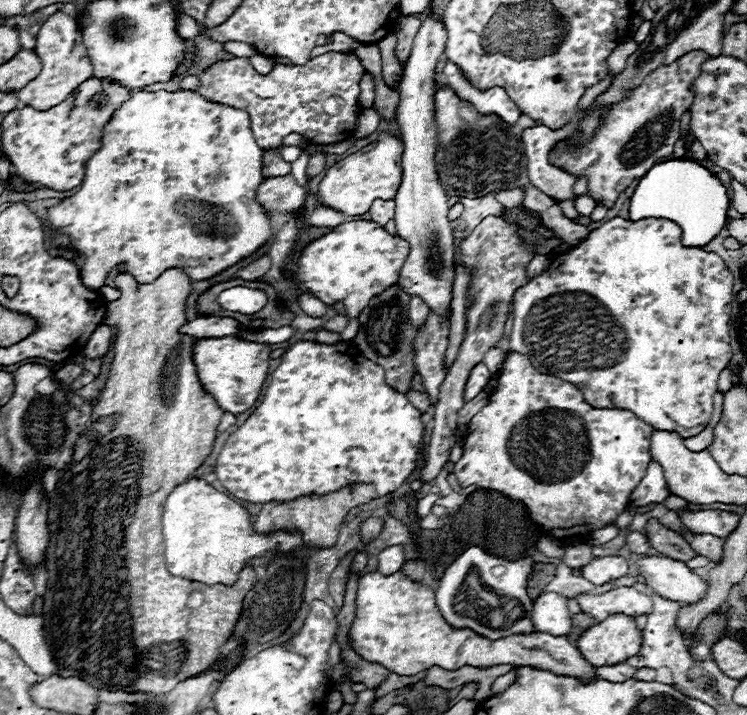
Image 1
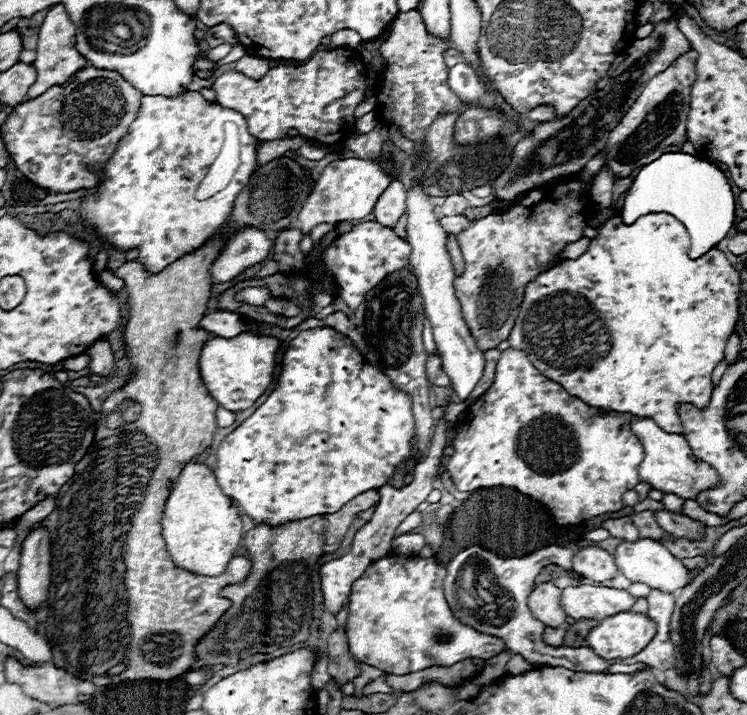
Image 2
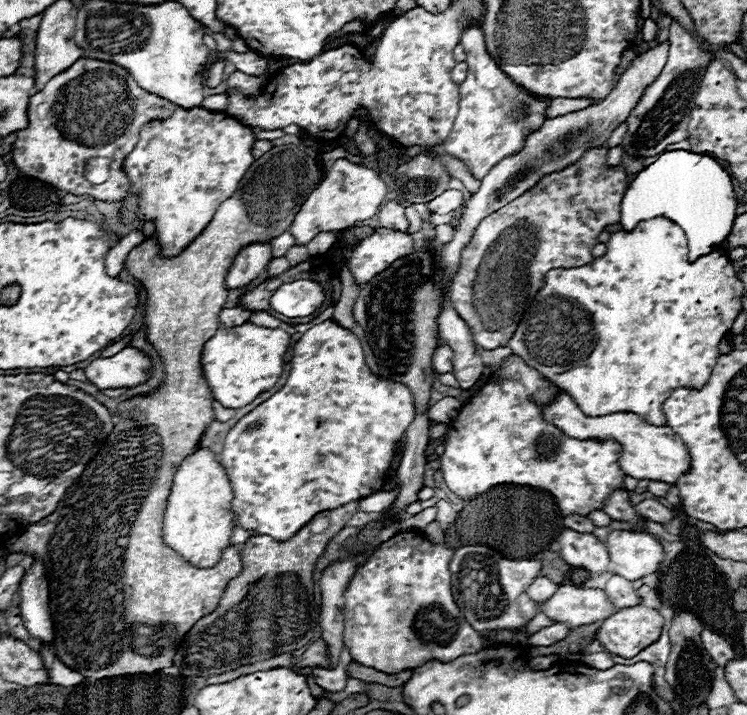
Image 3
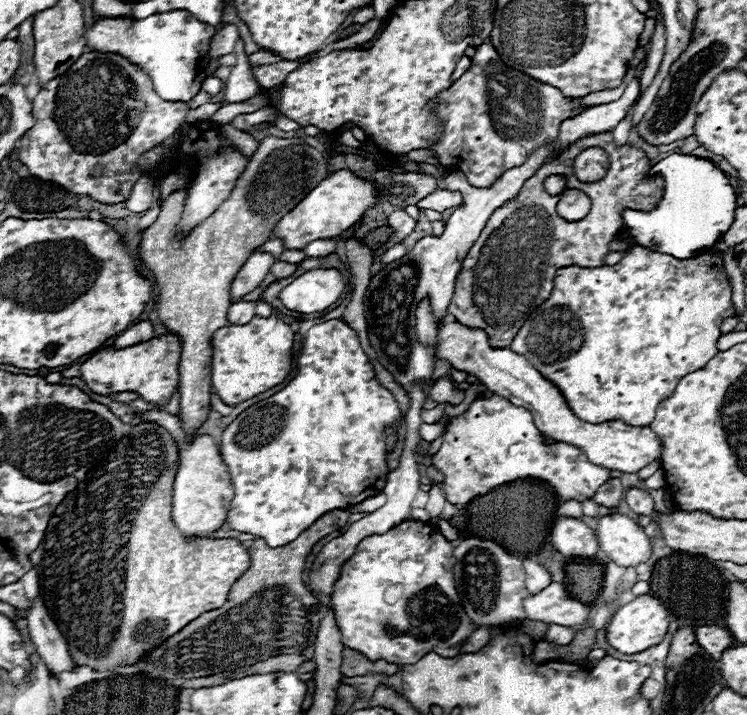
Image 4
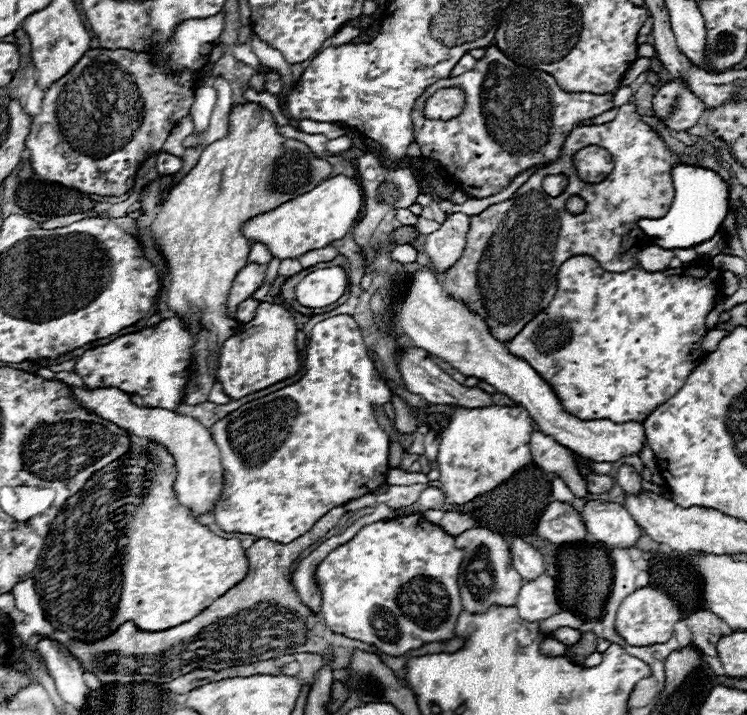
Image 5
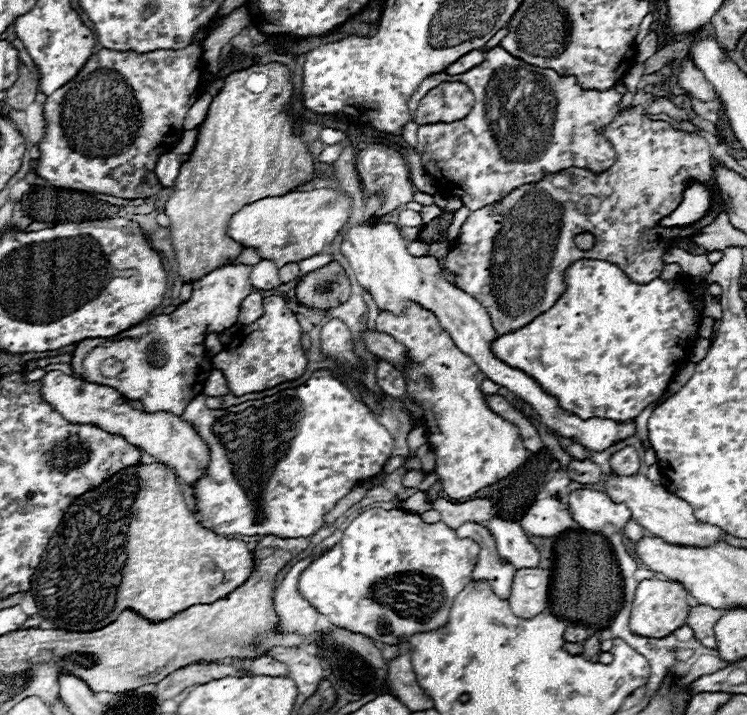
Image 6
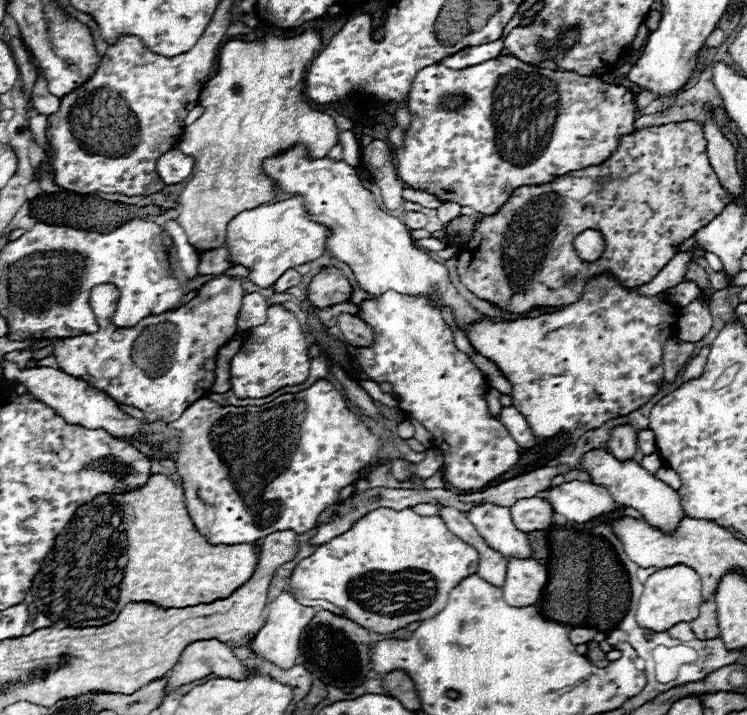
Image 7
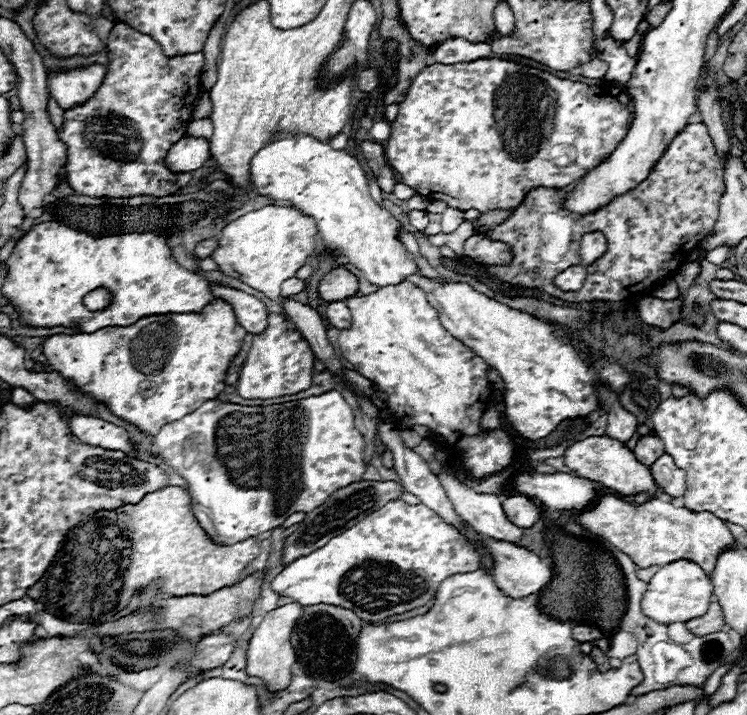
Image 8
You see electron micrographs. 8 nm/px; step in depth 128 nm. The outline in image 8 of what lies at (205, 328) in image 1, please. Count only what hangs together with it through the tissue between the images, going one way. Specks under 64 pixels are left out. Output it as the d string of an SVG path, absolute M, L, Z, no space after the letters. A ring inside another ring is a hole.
M216 284L210 286L210 294L214 294L216 298L224 298L226 302L230 302L234 306L236 318L248 334L260 334L262 330L266 330L268 310L258 298L254 298L242 290L224 288L224 286L216 286Z

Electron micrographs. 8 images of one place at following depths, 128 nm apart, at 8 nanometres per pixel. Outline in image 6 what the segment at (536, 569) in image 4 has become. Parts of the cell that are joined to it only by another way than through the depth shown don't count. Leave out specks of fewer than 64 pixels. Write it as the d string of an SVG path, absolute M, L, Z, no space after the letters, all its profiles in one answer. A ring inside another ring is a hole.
M492 518L486 528L494 534L498 554L506 558L514 568L538 568L540 564L540 552L536 546L528 540L526 532L522 530L520 524L502 520L502 518Z

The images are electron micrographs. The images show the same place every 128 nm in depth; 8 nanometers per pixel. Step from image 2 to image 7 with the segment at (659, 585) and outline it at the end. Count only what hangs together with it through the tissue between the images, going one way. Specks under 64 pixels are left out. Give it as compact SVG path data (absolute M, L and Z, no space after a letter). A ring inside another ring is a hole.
M564 482L554 490L546 490L546 500L554 510L566 516L570 522L592 522L600 516L614 514L618 510L616 500L602 486L592 482Z

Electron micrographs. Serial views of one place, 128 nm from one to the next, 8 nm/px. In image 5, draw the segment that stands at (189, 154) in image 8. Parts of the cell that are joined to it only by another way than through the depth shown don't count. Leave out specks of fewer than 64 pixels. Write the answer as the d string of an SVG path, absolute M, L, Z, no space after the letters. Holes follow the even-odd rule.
M160 154L156 160L156 170L160 176L172 176L182 168L182 160L172 154Z

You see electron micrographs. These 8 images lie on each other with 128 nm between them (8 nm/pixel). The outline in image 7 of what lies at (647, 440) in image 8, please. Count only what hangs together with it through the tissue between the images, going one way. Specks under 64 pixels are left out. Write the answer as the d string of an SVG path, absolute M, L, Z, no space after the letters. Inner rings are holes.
M656 452L650 454L650 456L644 456L644 460L642 460L642 468L648 470L650 474L656 474L656 472L662 468L662 458L660 458Z

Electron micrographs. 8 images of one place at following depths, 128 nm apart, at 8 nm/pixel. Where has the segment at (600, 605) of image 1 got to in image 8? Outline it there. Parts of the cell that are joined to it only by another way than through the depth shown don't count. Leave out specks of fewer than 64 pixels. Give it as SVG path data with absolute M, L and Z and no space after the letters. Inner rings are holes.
M490 538L482 540L494 556L492 578L506 596L526 598L550 582L550 566L544 564L534 552L522 546L510 546L510 542L490 542Z

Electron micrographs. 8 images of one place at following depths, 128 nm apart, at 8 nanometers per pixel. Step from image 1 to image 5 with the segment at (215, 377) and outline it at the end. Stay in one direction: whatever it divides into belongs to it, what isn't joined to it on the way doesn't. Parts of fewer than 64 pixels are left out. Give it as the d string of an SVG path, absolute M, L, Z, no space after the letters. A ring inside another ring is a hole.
M260 302L258 312L252 322L242 324L236 334L232 334L220 348L216 378L230 400L240 400L252 392L264 390L276 382L294 376L300 368L296 352L296 322L292 314L270 302Z

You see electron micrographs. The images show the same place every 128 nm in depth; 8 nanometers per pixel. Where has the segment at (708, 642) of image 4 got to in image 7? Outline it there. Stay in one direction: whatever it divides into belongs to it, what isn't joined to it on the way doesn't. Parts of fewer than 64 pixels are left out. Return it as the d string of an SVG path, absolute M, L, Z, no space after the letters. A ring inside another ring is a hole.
M702 602L700 614L694 618L694 622L688 622L696 638L700 640L712 640L718 638L718 614L716 614L716 602Z

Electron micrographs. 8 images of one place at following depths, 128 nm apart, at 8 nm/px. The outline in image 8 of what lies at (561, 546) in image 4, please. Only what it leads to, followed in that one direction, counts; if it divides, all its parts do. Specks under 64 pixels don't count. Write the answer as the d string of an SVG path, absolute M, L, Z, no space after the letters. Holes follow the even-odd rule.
M520 494L508 496L502 500L502 508L506 510L510 522L514 522L520 528L530 528L540 520L540 506L528 496L520 496Z

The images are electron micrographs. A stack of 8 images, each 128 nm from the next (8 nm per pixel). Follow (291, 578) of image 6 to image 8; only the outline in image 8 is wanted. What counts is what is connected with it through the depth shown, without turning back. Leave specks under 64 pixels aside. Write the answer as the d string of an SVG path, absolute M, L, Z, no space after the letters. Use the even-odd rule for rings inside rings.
M290 602L290 604L284 604L280 608L274 608L270 610L262 624L256 628L252 640L250 640L250 646L246 650L246 672L250 676L260 676L264 678L266 686L276 692L276 690L282 690L290 684L290 678L292 678L292 664L296 662L296 654L294 654L294 648L292 648L292 642L290 642L290 636L292 636L292 630L298 622L298 618L304 614L304 606L300 602Z

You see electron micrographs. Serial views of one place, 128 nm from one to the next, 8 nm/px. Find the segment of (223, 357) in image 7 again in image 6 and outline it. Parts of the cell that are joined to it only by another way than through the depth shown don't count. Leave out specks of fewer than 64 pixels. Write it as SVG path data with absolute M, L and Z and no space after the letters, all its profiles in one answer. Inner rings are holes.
M214 370L214 372L210 374L210 378L206 380L204 394L206 394L206 396L216 398L216 396L224 396L224 394L228 394L228 392L230 392L230 390L228 390L226 376L224 376L220 370Z

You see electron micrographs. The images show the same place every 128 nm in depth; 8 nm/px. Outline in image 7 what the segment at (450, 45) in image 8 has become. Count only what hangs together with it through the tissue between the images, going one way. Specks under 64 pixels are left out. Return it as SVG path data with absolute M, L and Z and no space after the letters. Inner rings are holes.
M504 36L494 42L482 44L482 46L468 46L466 50L460 50L458 54L444 58L440 64L444 64L446 68L452 68L452 70L462 70L466 66L476 66L490 58L496 58L502 50L504 50Z

